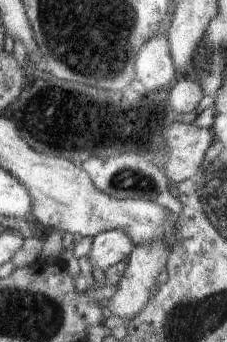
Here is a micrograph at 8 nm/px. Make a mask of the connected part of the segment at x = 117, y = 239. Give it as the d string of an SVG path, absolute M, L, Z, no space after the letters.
M121 229L104 230L94 237L91 251L86 257L92 267L105 271L123 259L128 259L134 247L135 243Z

